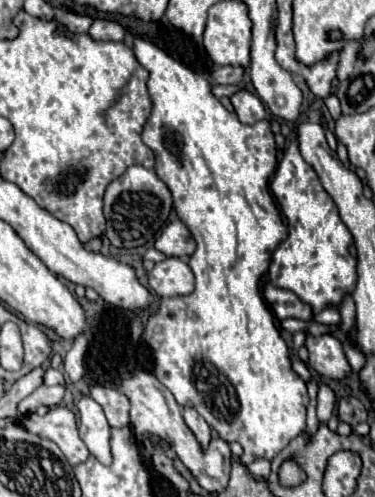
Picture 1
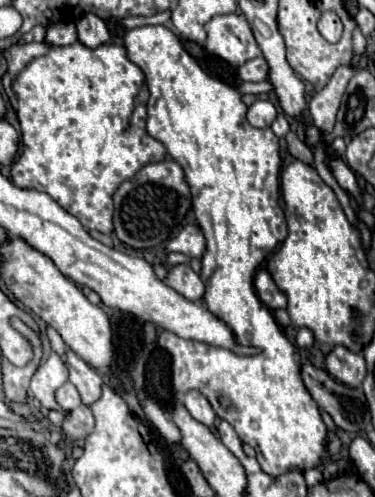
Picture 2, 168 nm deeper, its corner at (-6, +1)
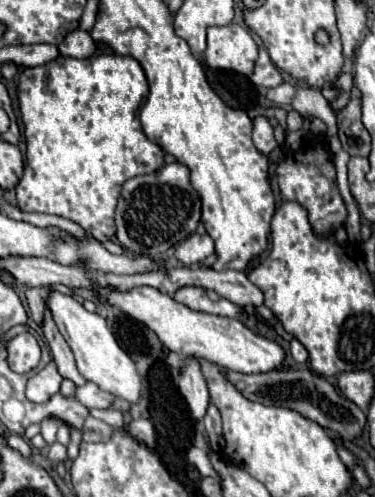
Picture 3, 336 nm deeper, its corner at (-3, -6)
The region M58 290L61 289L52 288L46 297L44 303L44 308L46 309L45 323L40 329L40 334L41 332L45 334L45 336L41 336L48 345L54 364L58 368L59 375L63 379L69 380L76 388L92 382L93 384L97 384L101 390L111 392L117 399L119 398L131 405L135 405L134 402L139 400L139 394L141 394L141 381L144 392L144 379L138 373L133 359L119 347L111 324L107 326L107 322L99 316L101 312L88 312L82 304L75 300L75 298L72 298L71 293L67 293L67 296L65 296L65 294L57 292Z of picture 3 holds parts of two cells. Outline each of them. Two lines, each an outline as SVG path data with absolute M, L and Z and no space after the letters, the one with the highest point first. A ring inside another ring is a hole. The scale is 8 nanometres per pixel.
M52 288L50 290L44 308L50 312L59 333L71 349L81 376L87 380L87 383L97 384L101 390L111 392L117 399L135 405L134 402L139 400L139 394L141 394L141 381L144 392L144 379L138 373L133 359L119 347L111 324L107 326L107 322L99 316L101 312L88 312L82 304L72 298L71 293L65 296L57 292L58 290L61 289Z
M49 311L45 312L45 323L40 329L40 334L41 332L45 334L45 336L41 336L48 345L54 364L58 368L59 375L61 375L63 379L69 380L76 388L84 386L87 380L85 380L79 373L79 370L77 370L71 349L69 349L63 336L59 333L57 325L54 324Z

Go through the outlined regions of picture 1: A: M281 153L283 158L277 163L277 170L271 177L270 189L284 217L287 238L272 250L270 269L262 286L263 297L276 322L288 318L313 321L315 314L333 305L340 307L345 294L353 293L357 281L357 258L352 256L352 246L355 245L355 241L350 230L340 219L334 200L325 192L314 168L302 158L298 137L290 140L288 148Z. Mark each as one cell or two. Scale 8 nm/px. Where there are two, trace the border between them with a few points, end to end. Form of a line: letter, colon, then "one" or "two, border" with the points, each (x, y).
A: two, border (266, 282), (278, 288), (289, 289), (310, 307), (314, 315)

